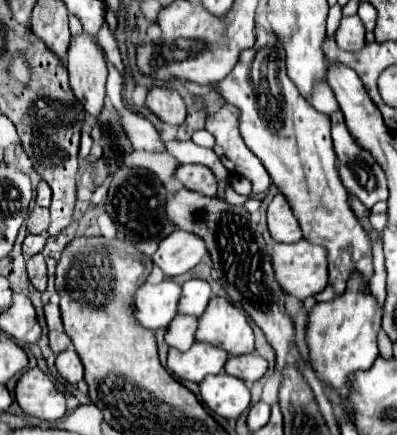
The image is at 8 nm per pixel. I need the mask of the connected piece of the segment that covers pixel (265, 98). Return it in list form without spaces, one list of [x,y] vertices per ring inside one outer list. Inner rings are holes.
[[[258,24],[256,36],[258,38],[256,38],[254,46],[242,50],[240,60],[236,62],[234,70],[222,82],[218,82],[218,90],[228,104],[234,104],[236,108],[240,108],[242,138],[244,138],[246,146],[262,160],[274,186],[278,186],[280,192],[286,196],[296,220],[300,222],[304,240],[326,248],[326,252],[328,252],[328,286],[320,294],[316,294],[316,300],[330,302],[332,298],[336,298],[344,292],[346,282],[354,272],[360,272],[366,281],[372,278],[372,274],[374,274],[372,242],[370,242],[366,230],[360,226],[356,214],[352,212],[352,208],[348,204],[348,192],[338,176],[336,152],[332,148],[332,138],[330,138],[330,118],[326,114],[318,112],[314,106],[310,106],[310,102],[298,92],[298,88],[288,78],[286,52],[284,52],[280,40],[276,38],[276,34],[268,32],[262,24]]]

